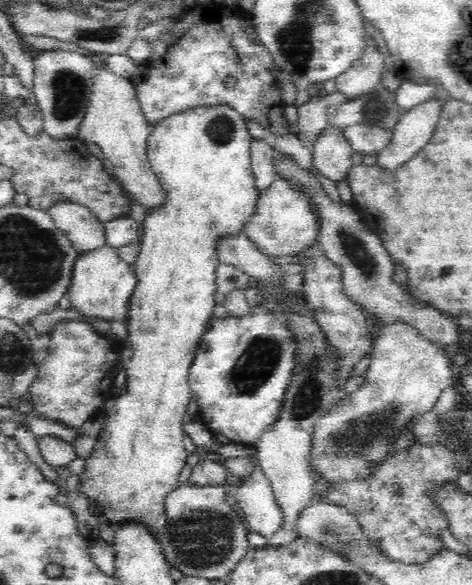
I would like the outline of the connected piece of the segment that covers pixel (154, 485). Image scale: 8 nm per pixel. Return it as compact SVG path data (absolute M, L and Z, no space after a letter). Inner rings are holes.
M228 105L216 106L196 106L193 109L182 110L181 113L176 112L168 118L162 119L156 124L151 131L147 142L147 157L150 161L152 170L161 184L161 188L165 191L165 204L155 209L146 209L146 218L143 221L144 235L142 241L138 245L139 254L137 260L133 263L137 282L130 299L128 307L127 331L128 337L125 340L124 352L120 354L120 367L125 368L128 372L128 392L122 394L120 398L116 396L116 400L110 402L104 408L106 414L106 426L104 426L104 434L100 434L100 440L96 442L94 454L86 464L86 474L82 476L82 494L86 494L90 498L90 502L98 506L100 512L104 512L110 522L114 522L114 528L122 524L144 524L151 530L155 536L165 529L167 523L167 514L165 500L167 494L178 488L178 476L187 464L186 449L184 449L184 428L182 420L186 414L186 406L190 402L191 388L189 385L189 372L191 363L194 360L195 353L199 347L200 339L206 335L208 324L216 318L214 311L216 302L214 294L216 294L216 267L220 264L219 254L216 254L216 244L220 239L225 239L228 235L235 235L243 232L244 228L251 220L251 216L255 214L255 207L261 196L257 190L257 180L254 177L253 166L251 165L251 140L252 135L248 133L247 121L237 110Z

